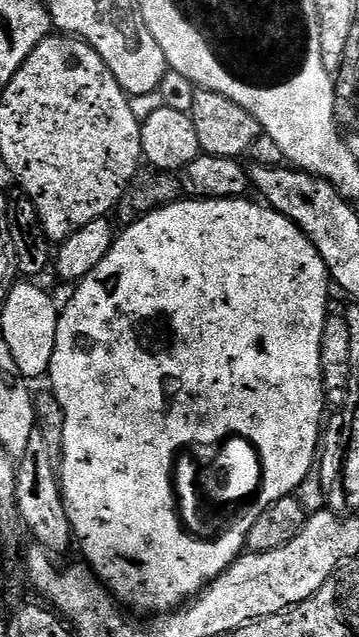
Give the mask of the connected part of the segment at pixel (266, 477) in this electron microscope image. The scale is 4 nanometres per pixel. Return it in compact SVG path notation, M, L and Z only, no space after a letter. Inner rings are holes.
M246 197L219 201L181 199L139 216L135 225L117 234L106 258L77 282L78 297L71 299L70 313L63 312L60 317L52 366L52 392L62 403L64 413L62 498L72 523L73 540L86 556L83 557L85 564L130 611L169 615L197 597L242 556L252 523L256 523L272 503L291 496L316 462L320 434L324 429L320 347L332 281L316 247L301 229L268 204L259 204L253 205ZM94 473L102 473L102 481L94 481Z

